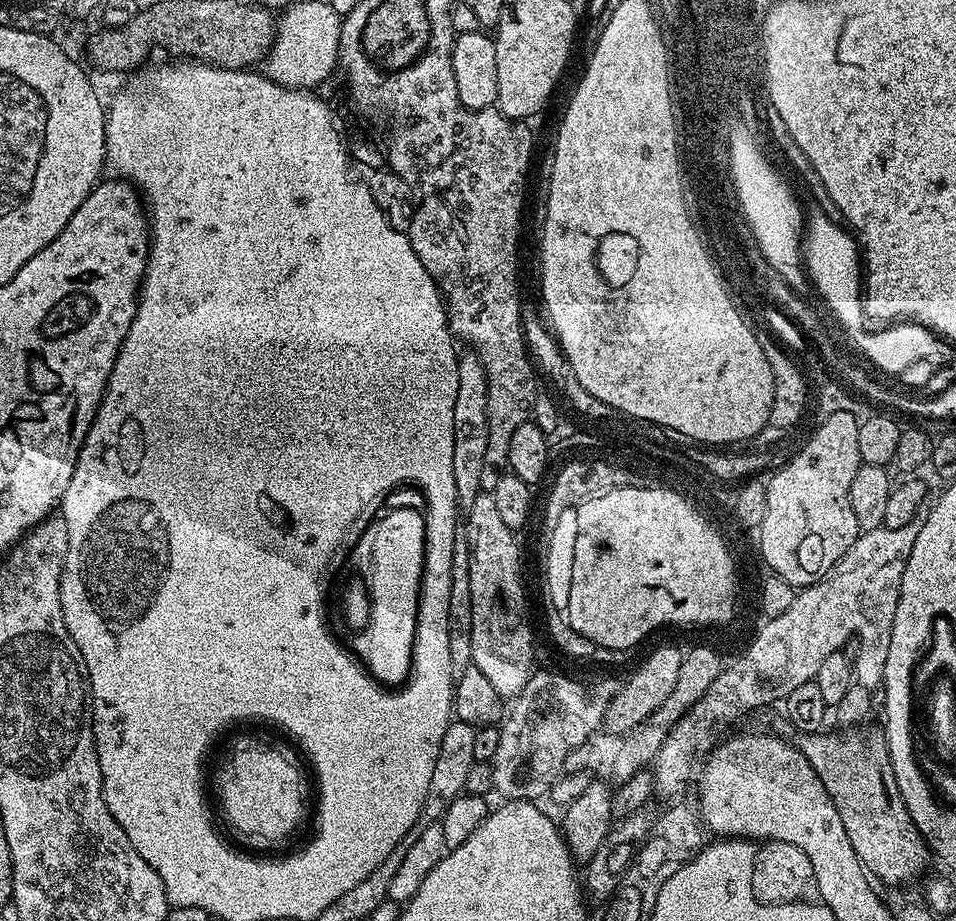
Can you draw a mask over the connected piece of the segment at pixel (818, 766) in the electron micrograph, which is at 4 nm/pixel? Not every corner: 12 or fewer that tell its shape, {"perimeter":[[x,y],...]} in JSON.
{"perimeter":[[805,733],[865,871],[908,884],[928,844],[883,733]]}

